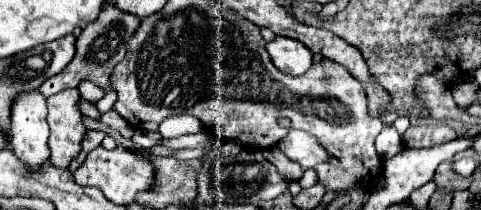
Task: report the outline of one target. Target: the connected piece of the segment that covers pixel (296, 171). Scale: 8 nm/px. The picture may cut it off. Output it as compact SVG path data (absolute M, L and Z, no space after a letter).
M277 146L263 150L263 156L265 156L269 162L273 162L273 164L281 170L281 174L287 176L287 180L298 181L304 173L301 165L290 160L287 156L283 156L283 154L277 150Z

